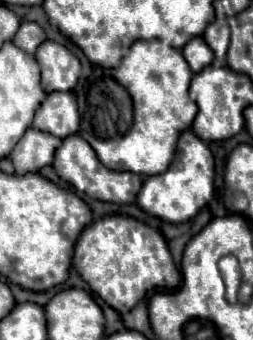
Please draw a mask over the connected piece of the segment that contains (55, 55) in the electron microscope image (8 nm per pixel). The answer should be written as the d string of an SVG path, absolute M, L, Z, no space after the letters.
M52 40L42 42L36 50L36 60L42 68L42 88L44 92L54 90L74 90L80 78L80 60L62 44Z

